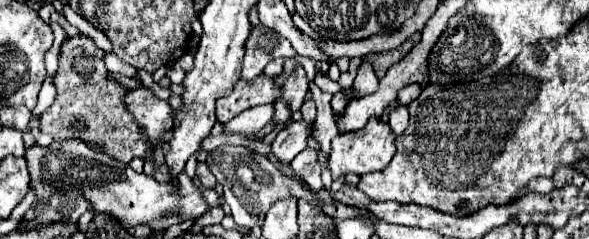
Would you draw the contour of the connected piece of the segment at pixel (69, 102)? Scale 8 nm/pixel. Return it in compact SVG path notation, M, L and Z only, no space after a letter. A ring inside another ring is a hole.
M66 38L60 48L60 64L52 78L58 94L54 104L40 116L40 130L50 134L56 142L78 138L86 146L98 146L110 158L128 164L134 156L148 160L152 156L150 140L138 130L132 116L124 110L122 96L126 88L114 80L106 78L106 68L102 62L102 50L88 38ZM74 122L86 122L86 128L72 128Z

